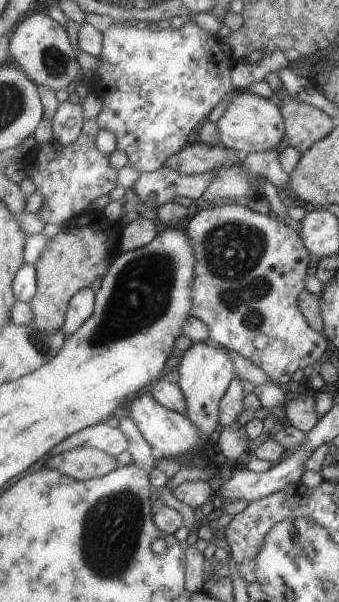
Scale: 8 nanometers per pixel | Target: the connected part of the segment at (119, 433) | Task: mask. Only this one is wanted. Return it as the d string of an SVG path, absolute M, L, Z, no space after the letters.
M104 422L71 435L52 449L50 455L53 458L73 448L87 448L88 446L103 449L114 455L120 455L126 450L129 451L130 442L128 434L124 433L121 427L112 427Z

